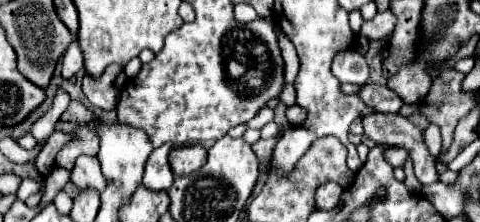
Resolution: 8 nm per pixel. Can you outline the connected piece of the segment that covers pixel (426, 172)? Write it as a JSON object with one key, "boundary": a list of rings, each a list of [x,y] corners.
{"boundary":[[[379,113],[369,115],[363,119],[365,135],[379,145],[401,147],[409,151],[409,159],[413,161],[413,171],[419,183],[431,185],[439,179],[435,169],[435,159],[431,157],[423,131],[409,121],[409,117],[393,115],[393,113]]]}

